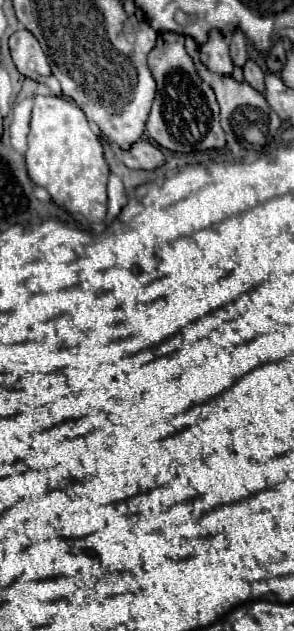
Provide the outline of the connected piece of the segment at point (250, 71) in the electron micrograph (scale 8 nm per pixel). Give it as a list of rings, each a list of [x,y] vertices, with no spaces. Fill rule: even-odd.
[[[246,60],[242,70],[244,70],[244,80],[258,92],[264,92],[264,72],[260,70],[258,64],[254,60]]]

